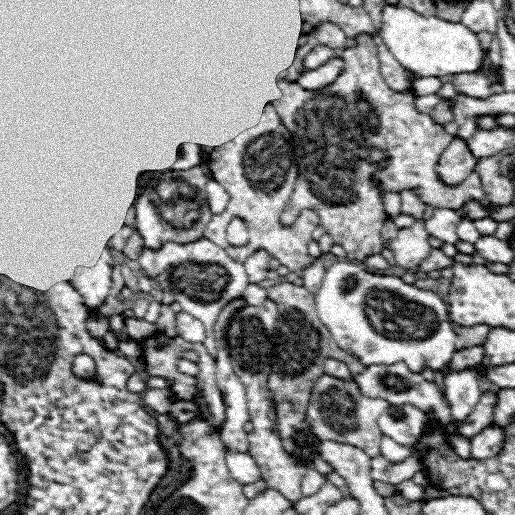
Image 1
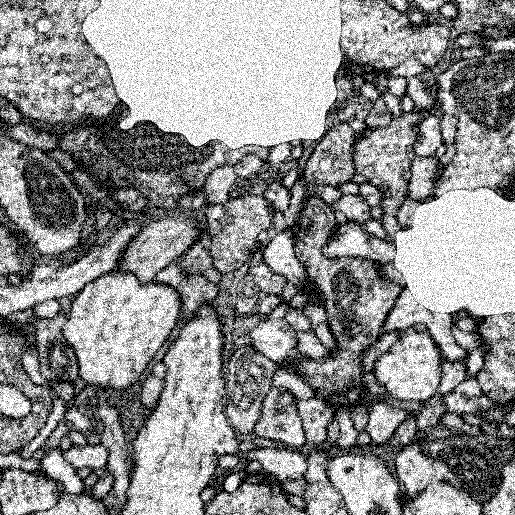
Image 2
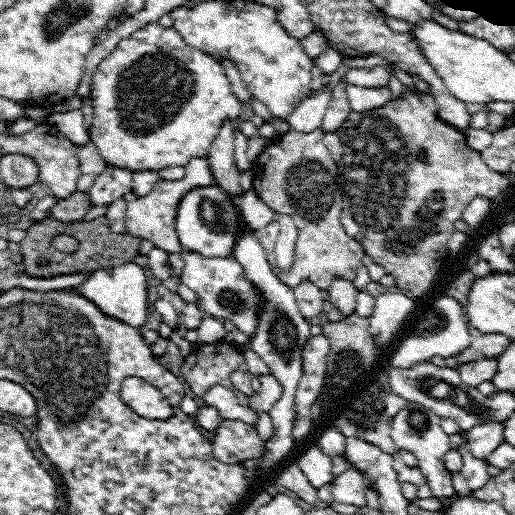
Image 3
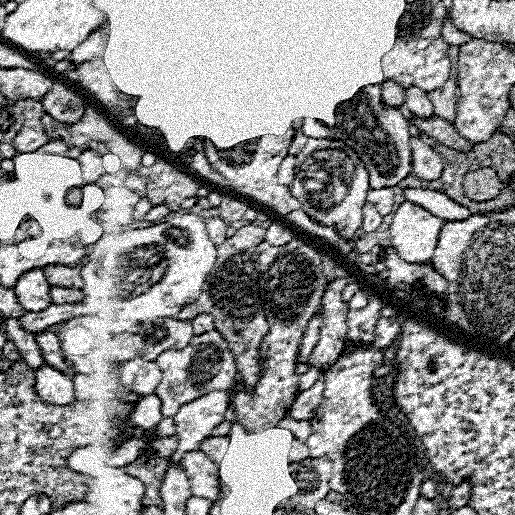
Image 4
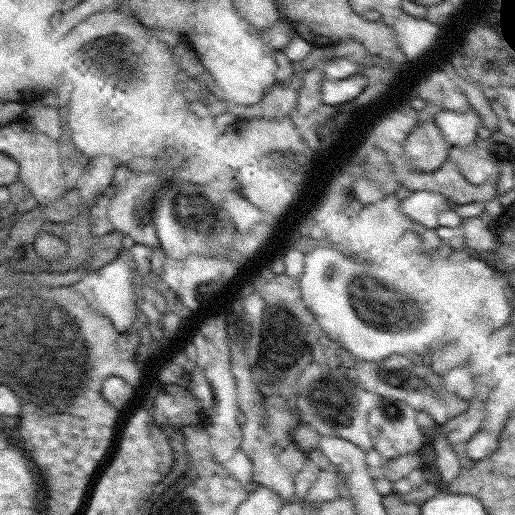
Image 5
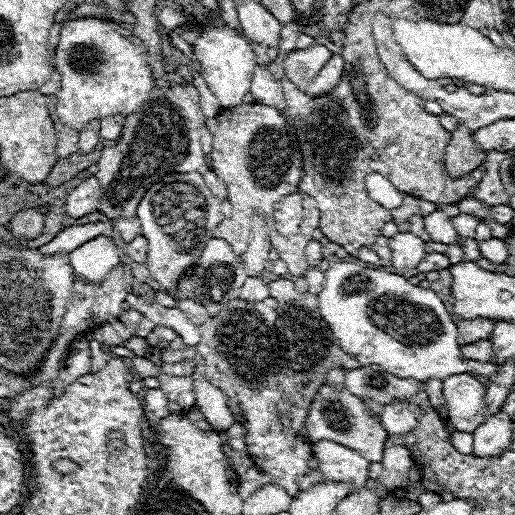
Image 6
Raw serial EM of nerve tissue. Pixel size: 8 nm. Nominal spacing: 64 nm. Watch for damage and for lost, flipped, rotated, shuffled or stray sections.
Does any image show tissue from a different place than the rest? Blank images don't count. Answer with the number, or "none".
2

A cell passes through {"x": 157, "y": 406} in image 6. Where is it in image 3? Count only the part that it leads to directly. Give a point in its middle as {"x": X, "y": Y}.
{"x": 209, "y": 418}

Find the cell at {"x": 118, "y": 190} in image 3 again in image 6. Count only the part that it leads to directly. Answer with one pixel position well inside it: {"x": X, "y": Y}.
{"x": 89, "y": 137}

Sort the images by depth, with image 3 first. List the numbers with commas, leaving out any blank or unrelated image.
3, 5, 1, 4, 6

